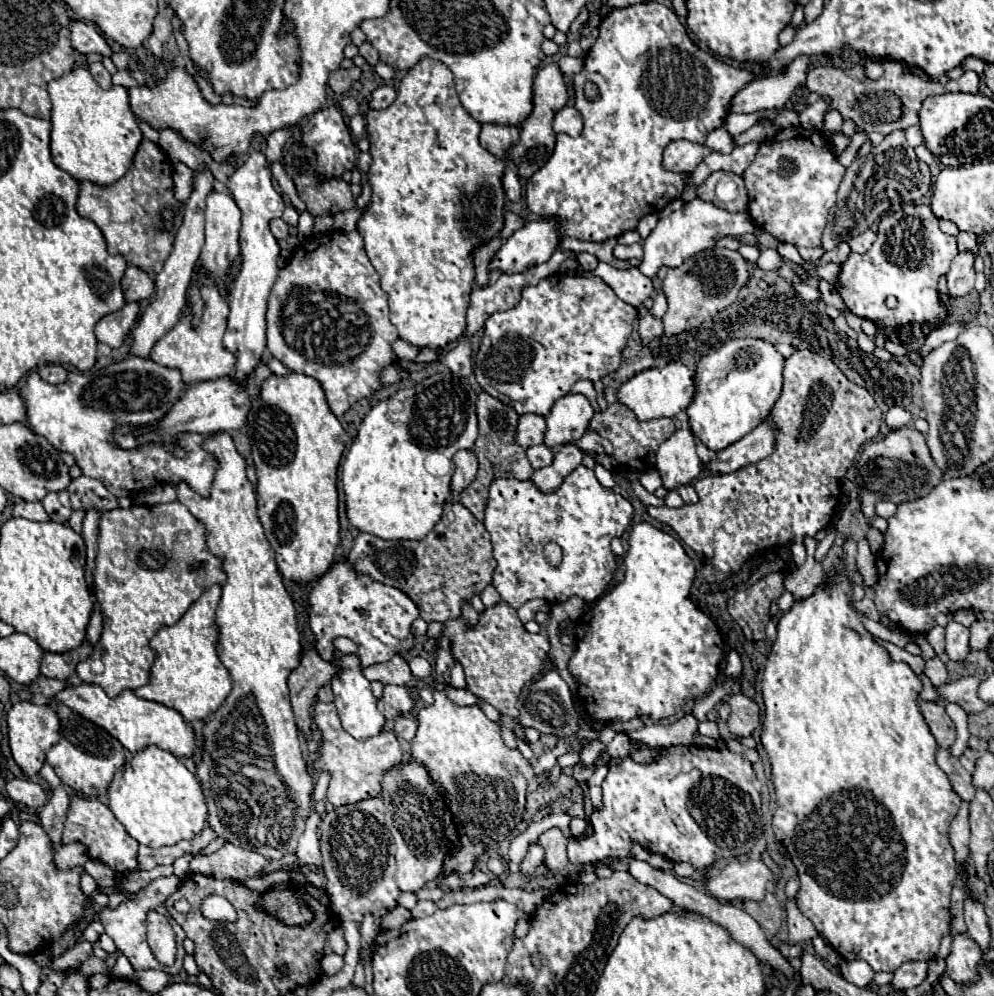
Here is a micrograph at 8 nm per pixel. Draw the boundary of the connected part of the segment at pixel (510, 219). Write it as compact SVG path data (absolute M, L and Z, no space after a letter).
M507 211L507 215L505 215L505 227L503 227L503 231L501 231L501 237L503 239L509 239L517 229L521 229L525 225L525 221L519 217L519 215L515 215L513 211Z

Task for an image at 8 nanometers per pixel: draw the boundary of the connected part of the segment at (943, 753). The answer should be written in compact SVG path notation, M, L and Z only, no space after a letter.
M939 749L937 751L937 765L949 775L953 791L963 801L969 803L975 797L975 787L971 783L971 773L975 767L975 753L971 749L967 749L961 759L953 759L947 749Z

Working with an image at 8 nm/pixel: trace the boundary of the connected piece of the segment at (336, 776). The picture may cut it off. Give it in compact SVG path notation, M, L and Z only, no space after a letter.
M315 703L315 725L321 731L321 747L319 757L313 761L313 777L317 777L319 771L329 773L331 779L327 787L327 801L333 807L339 807L379 795L383 771L401 763L401 745L395 733L383 729L377 737L357 741L355 737L345 733L333 703Z

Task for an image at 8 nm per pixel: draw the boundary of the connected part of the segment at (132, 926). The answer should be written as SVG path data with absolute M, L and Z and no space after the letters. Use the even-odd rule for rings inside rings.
M171 875L171 877L161 877L161 879L155 879L151 881L147 887L143 887L141 891L137 891L135 895L131 895L127 901L123 901L119 907L115 909L109 909L109 907L103 907L97 917L101 921L101 925L105 927L105 933L115 941L117 949L121 949L125 953L125 957L131 961L133 969L141 971L141 969L159 969L159 971L165 971L167 975L177 975L181 969L183 969L183 957L185 957L185 949L183 949L183 939L185 939L185 933L183 929L173 921L173 917L167 913L165 909L165 899L181 885L181 879ZM149 911L157 911L157 913L163 913L169 923L173 925L173 931L177 935L177 957L175 957L175 965L173 967L163 967L155 957L151 955L143 955L141 953L151 953L149 945L147 945L147 939L145 939L145 919L147 919L147 913Z

